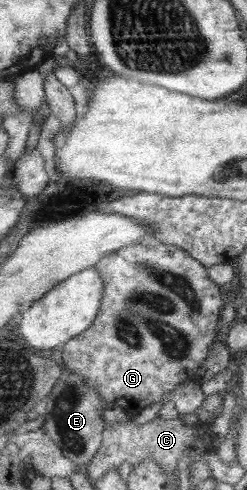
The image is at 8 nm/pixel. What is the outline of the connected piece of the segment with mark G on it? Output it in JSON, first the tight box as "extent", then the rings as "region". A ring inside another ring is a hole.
{"extent":[62,239,227,417],"region":[[[151,239],[145,243],[131,244],[125,247],[120,247],[117,251],[104,255],[94,265],[94,268],[99,272],[99,275],[104,281],[100,308],[95,316],[90,328],[87,328],[82,334],[71,338],[69,342],[65,342],[63,347],[62,362],[67,367],[68,372],[75,373],[81,376],[85,382],[97,386],[101,398],[105,403],[114,403],[115,407],[120,407],[128,411],[131,417],[135,416],[138,411],[145,407],[150,407],[154,404],[165,404],[169,400],[169,394],[175,390],[175,387],[183,384],[187,379],[197,379],[197,370],[203,366],[205,358],[209,355],[209,350],[212,348],[212,343],[218,339],[219,327],[227,321],[227,318],[222,314],[224,302],[221,298],[221,291],[214,281],[211,281],[208,276],[208,271],[204,265],[201,265],[196,259],[193,259],[184,249],[180,247],[161,243],[159,240]]]}

